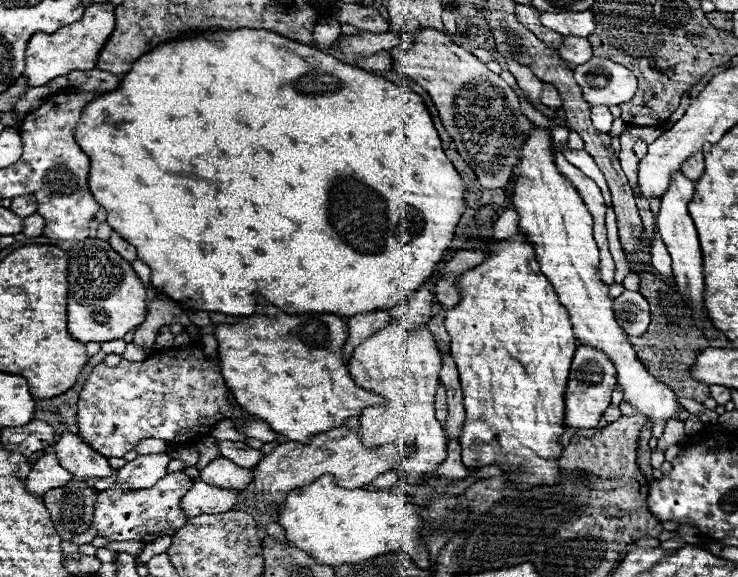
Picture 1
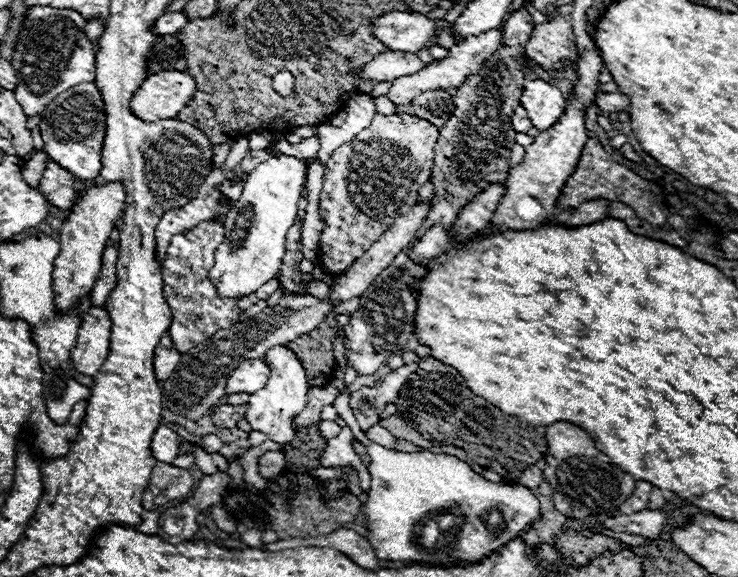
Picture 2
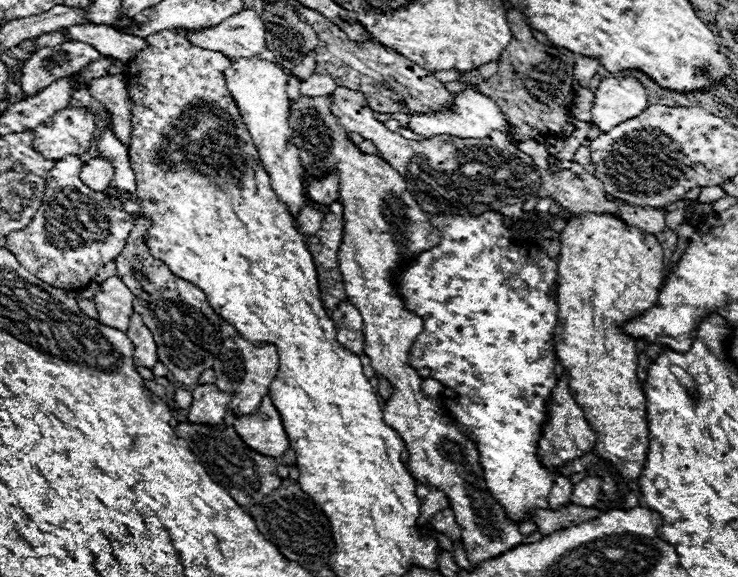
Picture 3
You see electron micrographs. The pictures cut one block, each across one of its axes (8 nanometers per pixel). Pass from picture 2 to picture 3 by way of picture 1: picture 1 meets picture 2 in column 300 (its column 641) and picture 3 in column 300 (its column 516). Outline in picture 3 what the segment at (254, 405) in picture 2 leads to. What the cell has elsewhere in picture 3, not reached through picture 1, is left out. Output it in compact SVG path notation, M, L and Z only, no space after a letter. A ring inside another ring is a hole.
M240 58L232 60L232 66L228 72L224 72L228 90L232 92L232 98L236 100L236 106L240 108L240 116L256 144L256 150L260 152L260 162L264 164L264 170L272 178L272 190L280 200L288 204L288 210L296 218L300 210L306 206L304 198L304 168L300 164L300 150L292 144L292 128L288 126L290 118L290 100L286 94L288 88L288 74L274 62L266 62L260 58Z

